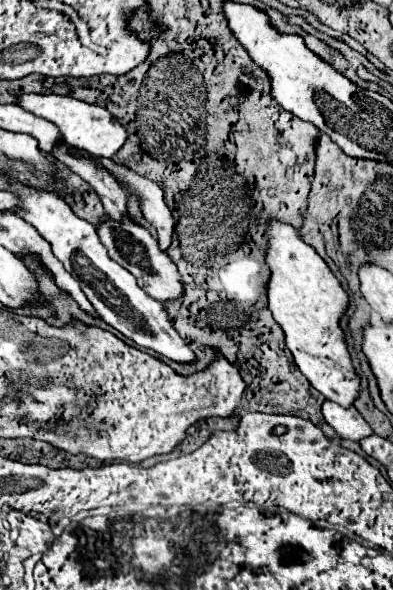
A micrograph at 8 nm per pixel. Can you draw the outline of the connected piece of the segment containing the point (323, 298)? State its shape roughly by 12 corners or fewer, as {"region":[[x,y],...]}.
{"region":[[268,225],[268,307],[326,399],[360,395],[348,293],[292,225]]}

